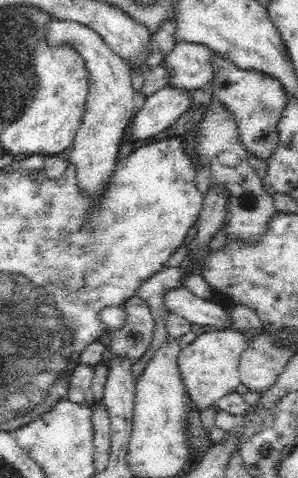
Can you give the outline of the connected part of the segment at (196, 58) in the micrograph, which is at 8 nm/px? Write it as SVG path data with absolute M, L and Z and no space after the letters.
M177 42L168 58L163 60L169 67L169 86L191 92L209 88L216 76L210 60L213 54L209 46L197 42Z

